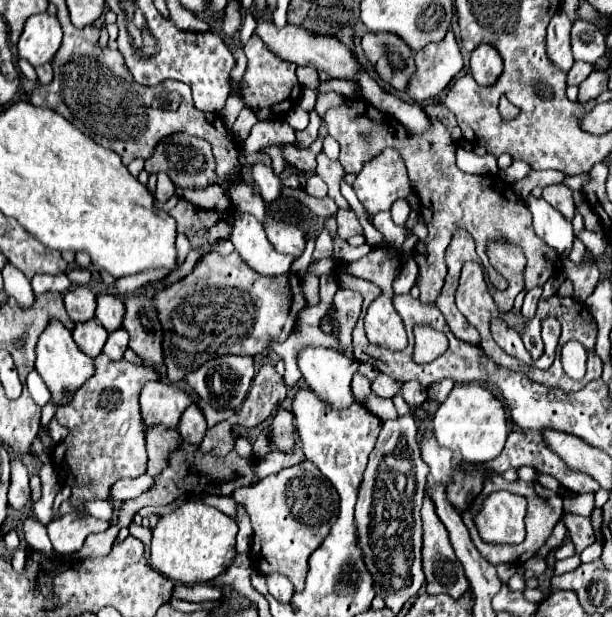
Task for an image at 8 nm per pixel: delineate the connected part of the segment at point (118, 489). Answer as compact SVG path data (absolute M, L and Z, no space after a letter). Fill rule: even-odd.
M146 473L140 475L138 479L120 479L112 485L112 499L118 501L128 501L134 499L136 495L140 497L140 493L146 493L146 489L152 487L154 477L148 477Z

